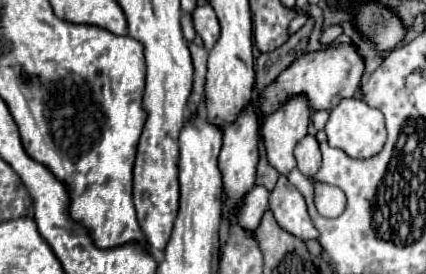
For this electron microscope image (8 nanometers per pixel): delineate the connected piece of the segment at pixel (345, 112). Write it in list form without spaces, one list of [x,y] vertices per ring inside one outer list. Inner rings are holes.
[[[343,99],[329,115],[329,121],[325,125],[325,133],[329,139],[331,147],[337,147],[345,151],[353,159],[369,159],[375,157],[385,141],[387,141],[387,129],[385,129],[385,119],[379,109],[369,107],[365,101],[359,99]]]

